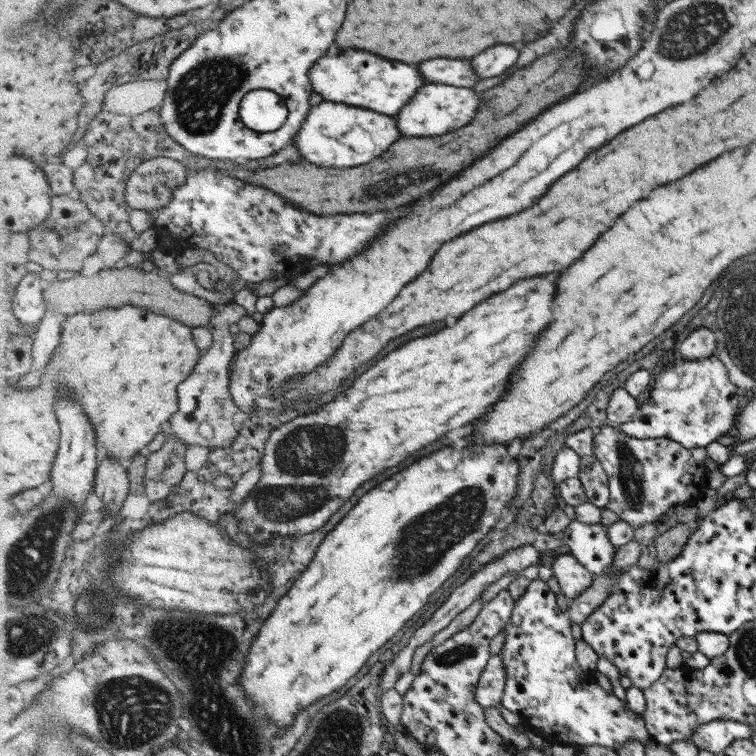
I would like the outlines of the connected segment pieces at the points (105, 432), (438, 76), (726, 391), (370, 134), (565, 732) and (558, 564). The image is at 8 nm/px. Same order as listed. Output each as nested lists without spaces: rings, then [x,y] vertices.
[[[125,305],[120,307],[105,307],[104,309],[95,312],[85,312],[74,314],[73,316],[63,317],[63,332],[61,332],[61,344],[55,349],[50,364],[50,370],[45,374],[35,375],[32,380],[42,383],[44,386],[53,388],[54,393],[57,388],[69,388],[73,392],[73,398],[77,402],[83,402],[83,408],[87,410],[91,424],[95,426],[97,432],[97,443],[101,448],[103,458],[113,457],[122,461],[130,461],[135,454],[146,451],[147,444],[153,443],[155,436],[162,432],[167,426],[170,417],[180,409],[179,386],[189,378],[189,375],[194,371],[194,368],[199,364],[203,351],[197,348],[197,344],[193,342],[191,336],[191,326],[187,326],[183,322],[179,322],[175,318],[157,314],[152,310],[133,305]]]
[[[435,58],[419,64],[421,74],[429,83],[445,83],[450,86],[472,88],[480,80],[480,76],[473,72],[471,64],[463,60],[449,60],[449,58]]]
[[[711,355],[702,359],[681,359],[672,362],[656,376],[648,399],[634,417],[621,426],[627,436],[647,438],[669,438],[688,449],[704,448],[716,444],[717,438],[734,429],[739,414],[740,388],[731,378],[727,366]]]
[[[322,101],[312,106],[296,140],[298,151],[309,162],[317,166],[348,168],[373,162],[403,136],[395,116],[365,107]]]
[[[537,579],[531,581],[523,596],[516,600],[516,605],[508,625],[502,630],[506,634],[501,658],[504,660],[508,681],[502,706],[522,718],[523,726],[538,729],[551,743],[563,746],[587,747],[601,745],[619,750],[625,741],[637,739],[645,746],[655,740],[647,728],[644,716],[639,716],[623,704],[617,695],[601,690],[597,684],[587,684],[587,674],[583,672],[576,657],[576,641],[571,634],[569,613],[561,610],[556,595],[551,592],[548,581]]]
[[[572,553],[557,555],[552,566],[553,578],[561,592],[570,599],[577,598],[594,583],[595,575],[577,561]]]

